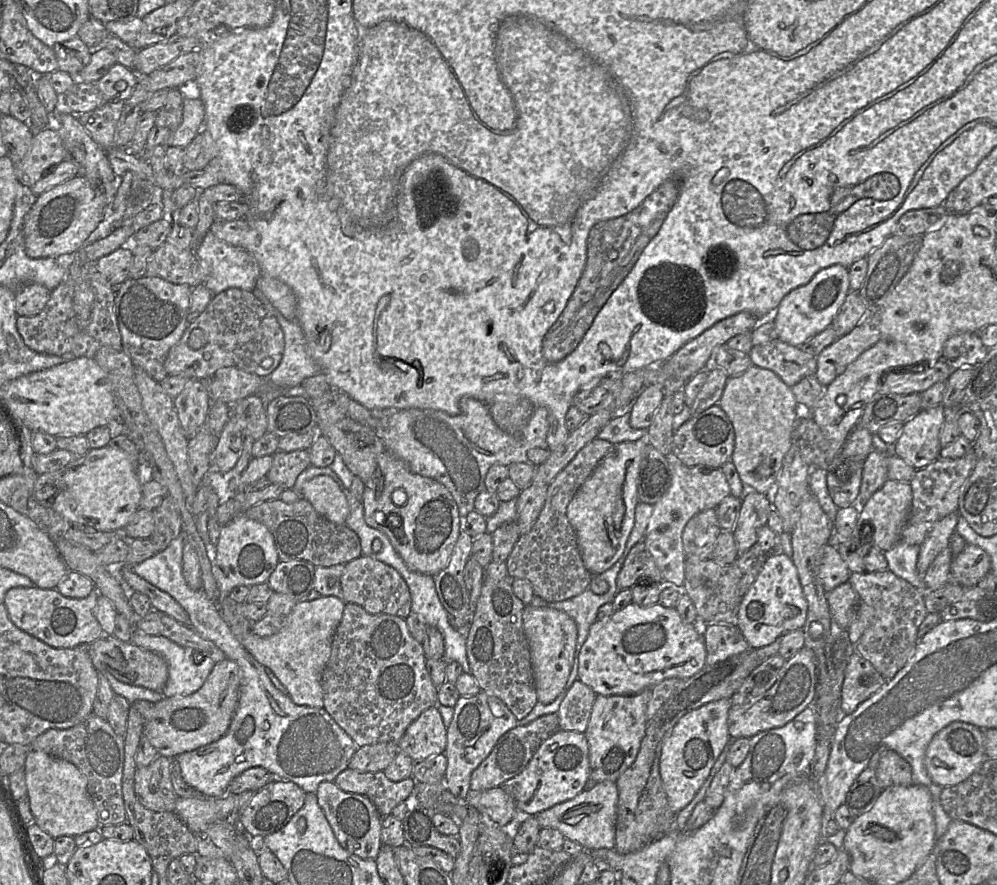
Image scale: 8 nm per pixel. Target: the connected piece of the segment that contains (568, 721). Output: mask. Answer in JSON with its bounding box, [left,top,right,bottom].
[557,679,596,733]

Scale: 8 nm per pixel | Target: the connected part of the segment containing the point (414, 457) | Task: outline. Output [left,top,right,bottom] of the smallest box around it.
[365,396,549,521]

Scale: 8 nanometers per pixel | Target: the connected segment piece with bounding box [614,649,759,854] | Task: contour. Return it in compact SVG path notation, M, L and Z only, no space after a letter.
M753 649L713 665L705 665L698 673L683 679L670 698L647 721L645 735L634 763L616 781L618 806L614 849L617 853L637 852L662 839L674 828L677 814L669 805L659 770L662 747L673 727L692 710L723 698L730 699L757 666L757 655Z

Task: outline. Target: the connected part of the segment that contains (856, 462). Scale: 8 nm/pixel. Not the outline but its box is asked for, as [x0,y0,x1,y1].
[827,455,864,509]

